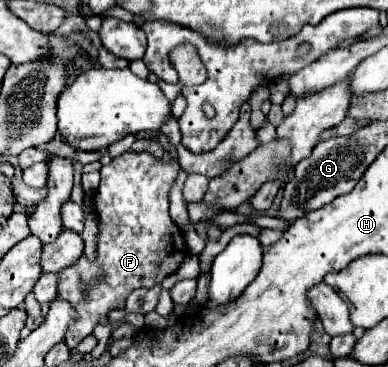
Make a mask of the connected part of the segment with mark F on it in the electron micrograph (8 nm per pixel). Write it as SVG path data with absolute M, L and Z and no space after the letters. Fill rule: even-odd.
M126 151L100 169L102 181L98 193L92 197L94 209L98 209L96 261L82 255L72 267L58 275L58 297L64 297L64 301L72 301L72 305L76 305L76 321L64 337L64 343L70 349L76 349L78 343L94 331L100 317L108 317L108 311L122 307L134 289L162 283L162 279L176 273L182 261L190 255L182 231L168 215L170 181L176 179L178 171L180 165L176 161L162 163L150 153L132 151ZM82 279L94 283L88 297L84 297L78 289Z

